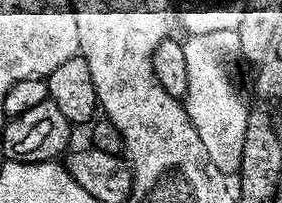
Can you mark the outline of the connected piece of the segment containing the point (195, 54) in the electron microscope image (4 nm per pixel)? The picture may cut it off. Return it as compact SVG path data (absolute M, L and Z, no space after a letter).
M225 31L213 35L186 37L183 56L187 56L187 92L184 96L185 111L199 132L199 140L205 142L211 160L226 176L233 176L241 169L243 156L243 132L247 132L247 120L250 107L245 106L241 94L229 83L229 74L225 71L225 54L236 47L236 33Z

